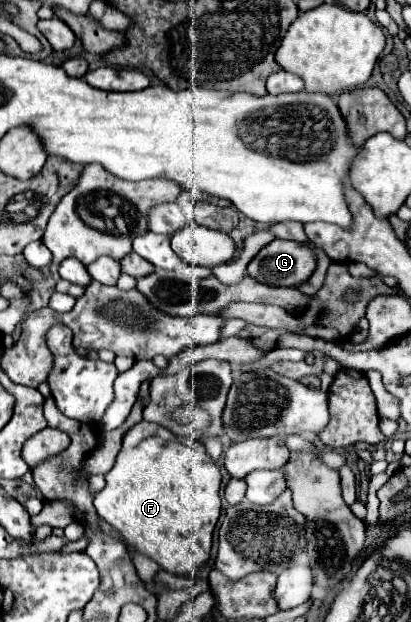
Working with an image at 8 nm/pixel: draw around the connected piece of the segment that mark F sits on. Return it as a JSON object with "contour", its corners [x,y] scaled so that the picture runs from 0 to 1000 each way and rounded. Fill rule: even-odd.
{"contour":[[[343,677],[304,696],[280,751],[255,764],[255,773],[255,786],[241,789],[226,805],[241,831],[270,841],[333,883],[333,889],[367,895],[401,918],[426,924],[474,924],[513,892],[518,847],[538,828],[538,760],[499,728],[494,712],[421,703],[401,686]]]}

